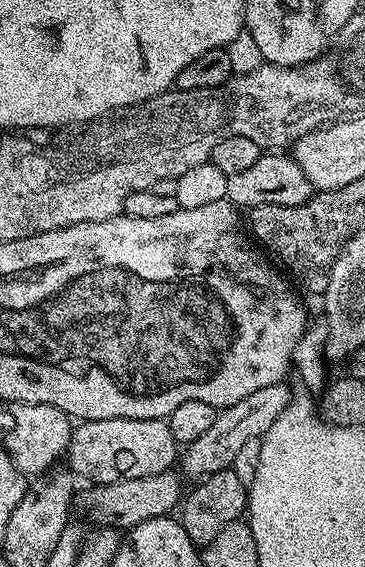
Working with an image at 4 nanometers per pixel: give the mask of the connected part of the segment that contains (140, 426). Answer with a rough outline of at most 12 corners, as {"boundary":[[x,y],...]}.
{"boundary":[[87,419],[68,466],[90,484],[178,462],[163,419]]}

